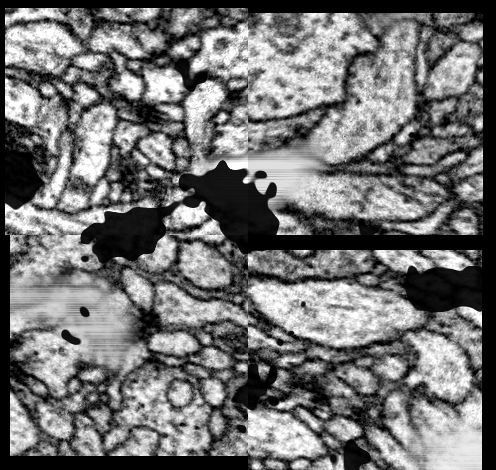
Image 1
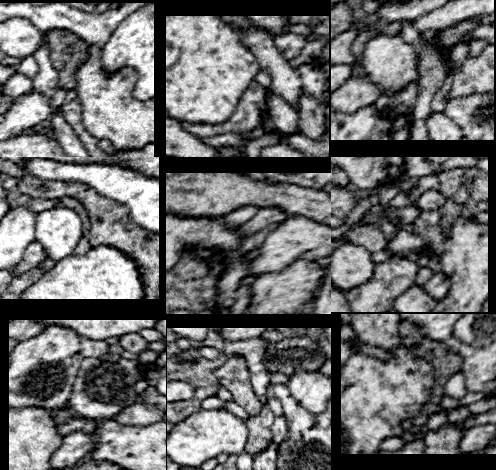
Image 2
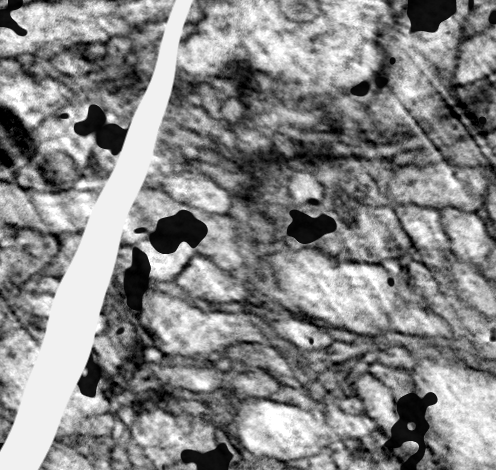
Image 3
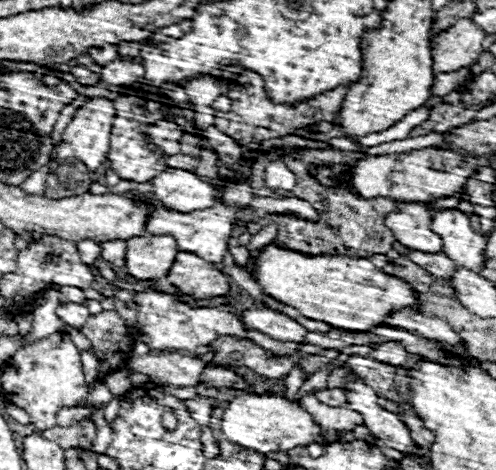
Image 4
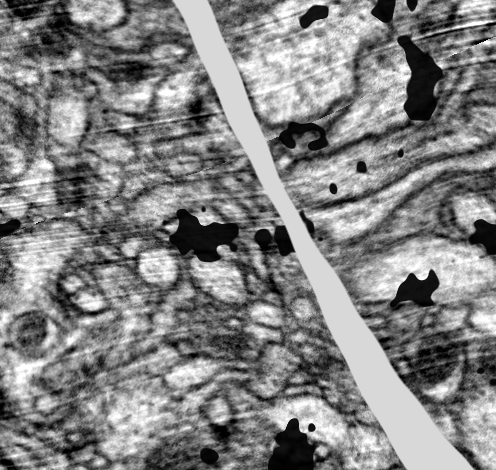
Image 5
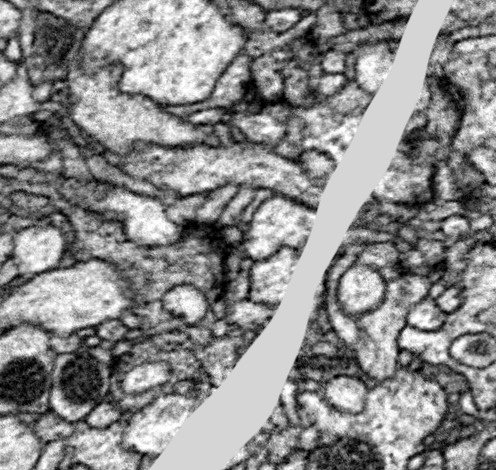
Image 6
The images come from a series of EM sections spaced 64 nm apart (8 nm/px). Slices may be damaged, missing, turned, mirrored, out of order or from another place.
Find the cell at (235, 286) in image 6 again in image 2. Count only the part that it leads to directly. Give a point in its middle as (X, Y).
(242, 293)

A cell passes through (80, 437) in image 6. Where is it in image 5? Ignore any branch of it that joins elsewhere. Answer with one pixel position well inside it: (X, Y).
(369, 450)

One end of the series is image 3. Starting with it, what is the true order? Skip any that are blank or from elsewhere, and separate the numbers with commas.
3, 4, 1, 5, 2, 6

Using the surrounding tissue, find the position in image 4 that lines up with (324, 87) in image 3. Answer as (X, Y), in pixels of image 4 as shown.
(311, 82)

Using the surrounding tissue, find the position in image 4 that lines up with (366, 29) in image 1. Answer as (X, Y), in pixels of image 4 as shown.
(374, 11)

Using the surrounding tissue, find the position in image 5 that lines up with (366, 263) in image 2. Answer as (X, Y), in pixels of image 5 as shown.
(141, 268)

